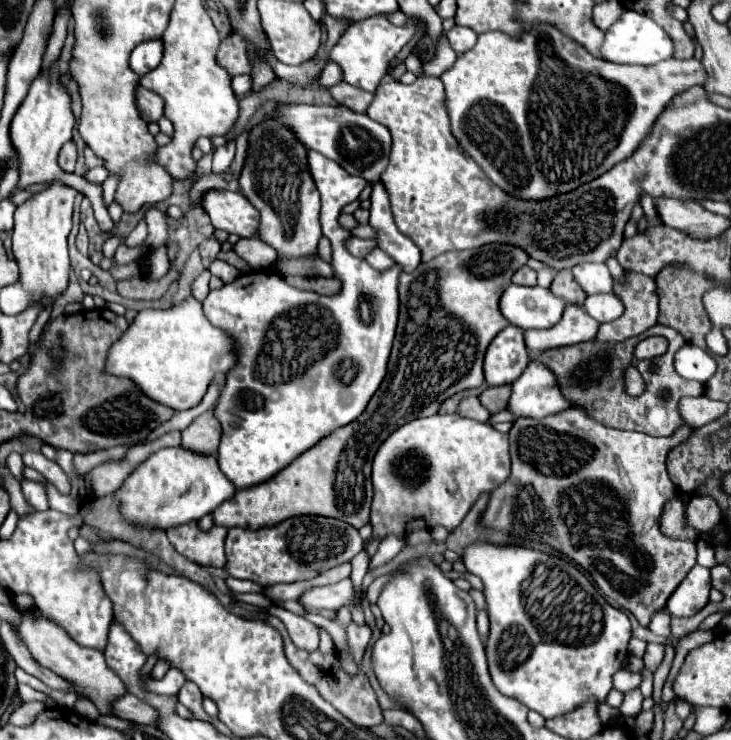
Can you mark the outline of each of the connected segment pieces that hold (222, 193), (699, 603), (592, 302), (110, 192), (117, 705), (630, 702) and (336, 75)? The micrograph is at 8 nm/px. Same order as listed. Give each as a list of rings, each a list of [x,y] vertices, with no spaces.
[[[206,190],[200,206],[210,216],[214,228],[222,228],[240,238],[252,238],[258,226],[258,210],[240,194],[230,190]]]
[[[696,564],[688,576],[682,580],[682,584],[674,590],[674,594],[668,598],[666,608],[670,610],[670,616],[676,618],[688,618],[700,612],[708,604],[710,594],[710,570]]]
[[[610,292],[610,294],[594,294],[594,296],[588,296],[586,302],[584,302],[584,310],[590,312],[590,316],[594,320],[598,320],[598,322],[612,322],[618,316],[622,316],[624,306],[618,300],[618,296]]]
[[[108,176],[108,178],[104,180],[102,188],[104,188],[104,202],[106,202],[106,206],[112,202],[112,198],[110,198],[110,196],[114,196],[116,186],[118,186],[118,176]]]
[[[124,694],[112,702],[112,714],[118,718],[132,720],[136,724],[154,724],[156,722],[154,708],[150,708],[144,700],[138,700],[136,696],[130,696],[130,694]]]
[[[640,689],[632,690],[624,694],[624,699],[619,708],[620,713],[625,716],[636,716],[642,711],[644,697]]]
[[[328,62],[326,68],[322,70],[322,76],[320,76],[320,84],[322,88],[330,88],[330,86],[336,86],[338,82],[342,82],[342,68],[336,66],[336,62]]]

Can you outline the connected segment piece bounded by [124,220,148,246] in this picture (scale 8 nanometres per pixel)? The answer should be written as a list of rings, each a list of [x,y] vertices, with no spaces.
[[[140,220],[138,222],[138,226],[128,234],[128,238],[126,238],[126,246],[140,246],[142,242],[144,242],[144,238],[148,236],[148,228],[146,228],[146,222],[144,220]]]

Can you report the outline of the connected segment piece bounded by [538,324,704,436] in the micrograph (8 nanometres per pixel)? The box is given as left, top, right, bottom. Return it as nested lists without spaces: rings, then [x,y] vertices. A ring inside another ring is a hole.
[[[652,326],[644,334],[628,338],[618,344],[602,344],[602,342],[580,342],[574,346],[562,346],[562,348],[552,348],[544,350],[538,354],[538,362],[544,364],[548,370],[554,372],[558,380],[558,388],[566,400],[574,408],[584,410],[592,420],[612,426],[618,430],[636,430],[644,432],[650,436],[670,436],[678,426],[684,424],[682,416],[678,414],[678,400],[682,396],[702,396],[704,394],[704,384],[694,382],[694,380],[684,380],[678,376],[674,368],[674,352],[684,344],[686,340],[668,326]],[[648,336],[664,336],[668,340],[668,350],[666,354],[654,358],[654,360],[638,360],[636,366],[646,382],[646,390],[640,398],[628,398],[624,392],[624,370],[630,362],[634,362],[634,346],[648,338]],[[658,364],[658,372],[650,372],[650,366]]]

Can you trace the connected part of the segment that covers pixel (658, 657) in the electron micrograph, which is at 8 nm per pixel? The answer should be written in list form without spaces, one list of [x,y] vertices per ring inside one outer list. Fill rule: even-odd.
[[[648,644],[648,650],[646,650],[646,656],[644,656],[644,664],[650,672],[656,672],[656,668],[660,666],[664,658],[664,646],[662,644]]]

